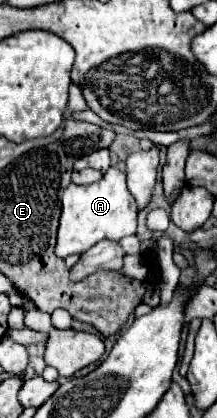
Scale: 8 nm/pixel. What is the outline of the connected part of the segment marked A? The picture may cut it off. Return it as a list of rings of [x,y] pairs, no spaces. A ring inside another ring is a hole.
[[[111,166],[103,178],[91,186],[77,186],[69,184],[63,192],[63,210],[57,234],[55,254],[67,258],[71,254],[83,254],[99,240],[121,240],[123,236],[135,234],[137,230],[137,204],[127,190],[125,174]]]

